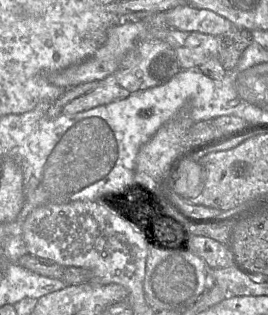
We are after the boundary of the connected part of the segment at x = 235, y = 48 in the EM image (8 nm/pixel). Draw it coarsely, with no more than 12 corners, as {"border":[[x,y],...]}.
{"border":[[234,27],[218,38],[218,59],[226,71],[237,65],[252,33]]}

